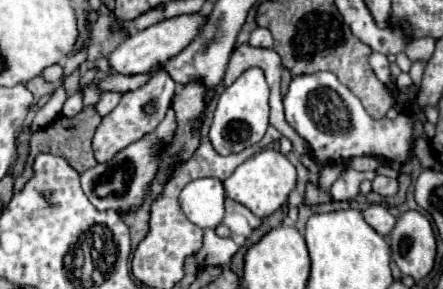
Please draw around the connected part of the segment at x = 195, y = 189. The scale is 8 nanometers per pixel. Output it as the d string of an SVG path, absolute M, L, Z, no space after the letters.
M200 178L184 186L178 202L182 206L184 216L192 224L216 228L226 214L224 198L226 198L226 190L222 180Z

